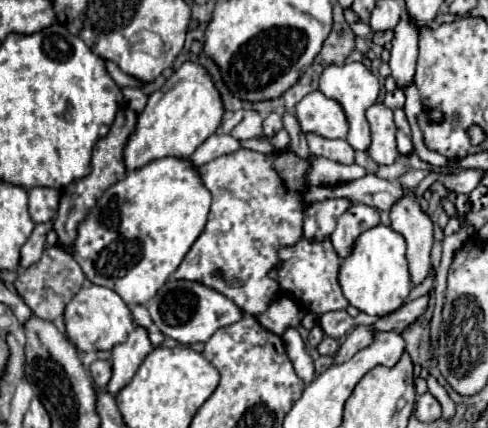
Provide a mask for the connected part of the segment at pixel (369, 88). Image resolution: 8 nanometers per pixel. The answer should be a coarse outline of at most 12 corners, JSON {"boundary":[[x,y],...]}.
{"boundary":[[359,62],[323,70],[319,90],[341,104],[347,142],[369,150],[365,110],[379,80]]}

